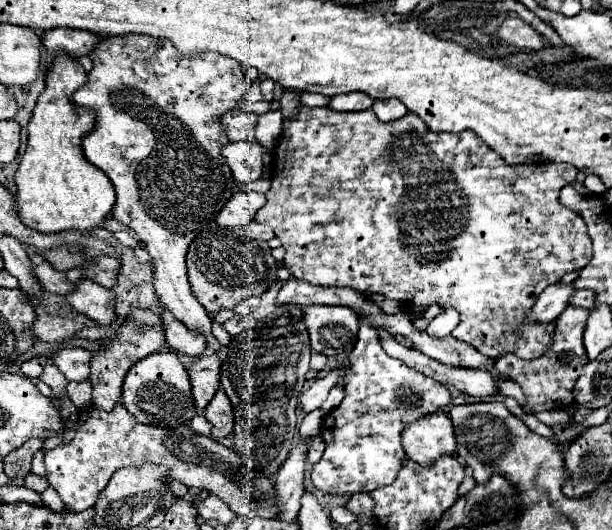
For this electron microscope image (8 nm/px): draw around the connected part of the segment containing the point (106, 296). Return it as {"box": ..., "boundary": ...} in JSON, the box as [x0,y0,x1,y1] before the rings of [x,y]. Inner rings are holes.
{"box":[64,278,116,326],"boundary":[[[80,278],[76,282],[76,290],[64,294],[64,298],[76,312],[86,314],[98,324],[108,326],[116,316],[114,314],[114,292],[106,290],[104,286],[88,278]]]}

